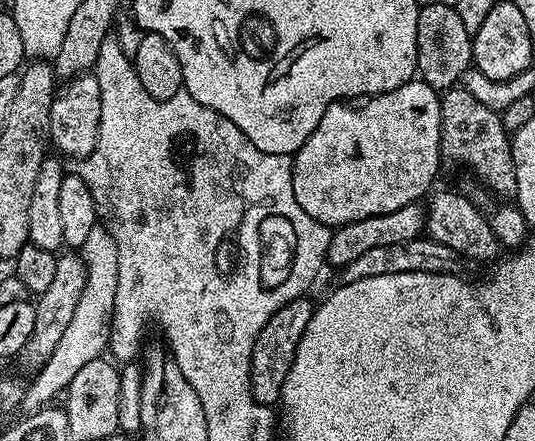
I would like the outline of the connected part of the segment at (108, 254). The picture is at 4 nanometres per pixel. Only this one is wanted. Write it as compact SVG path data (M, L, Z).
M98 227L87 235L85 242L81 244L79 250L82 259L87 267L87 283L83 283L83 295L79 295L79 307L75 307L75 315L71 318L71 323L67 326L67 331L63 334L63 339L59 339L59 347L55 347L55 355L38 370L37 379L24 390L20 396L20 408L25 411L36 411L46 408L50 404L52 397L60 398L66 392L75 379L75 374L85 366L91 363L91 359L102 356L110 348L111 330L113 327L113 315L117 307L117 288L123 284L119 271L119 247L109 230L104 227Z

